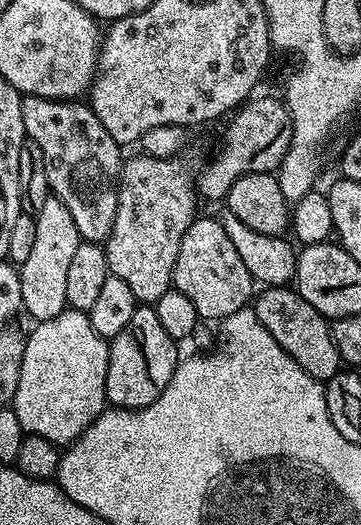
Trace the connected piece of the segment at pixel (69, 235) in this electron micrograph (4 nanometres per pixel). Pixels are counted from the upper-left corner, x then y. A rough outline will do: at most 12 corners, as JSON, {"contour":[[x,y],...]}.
{"contour":[[46,198],[19,265],[33,321],[68,308],[66,278],[82,242],[70,210]]}

